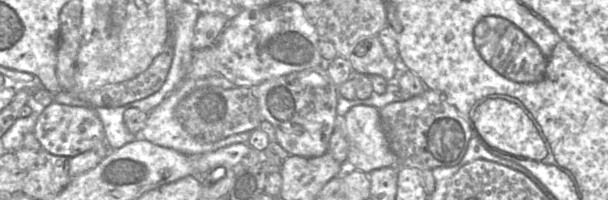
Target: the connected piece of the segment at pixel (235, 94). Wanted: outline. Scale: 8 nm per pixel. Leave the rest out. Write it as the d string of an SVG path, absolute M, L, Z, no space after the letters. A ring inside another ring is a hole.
M204 86L185 95L177 104L177 121L200 143L212 143L242 132L259 128L262 115L257 98L249 87L222 89Z

